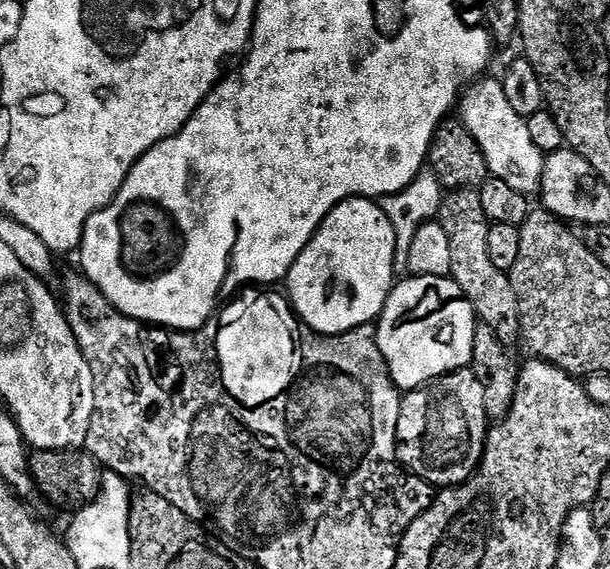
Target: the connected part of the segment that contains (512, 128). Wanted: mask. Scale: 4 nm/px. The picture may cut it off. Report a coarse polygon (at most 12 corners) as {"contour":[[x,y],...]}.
{"contour":[[497,79],[464,91],[459,116],[488,173],[536,193],[545,156]]}

